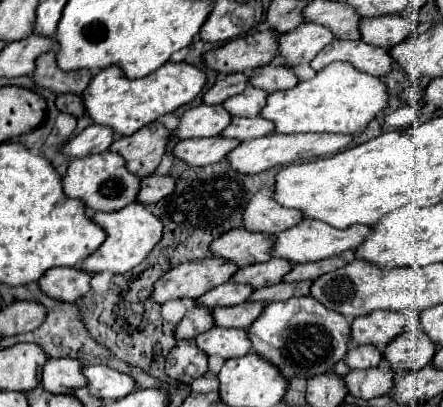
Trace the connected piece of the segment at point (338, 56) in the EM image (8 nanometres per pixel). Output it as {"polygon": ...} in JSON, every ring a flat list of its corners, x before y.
{"polygon":[[336,38,330,46,326,46,310,62,310,66,318,72,336,60,350,62,358,70,374,76,386,76,394,68,394,60,386,48,366,44,364,40,340,40,340,38]]}

